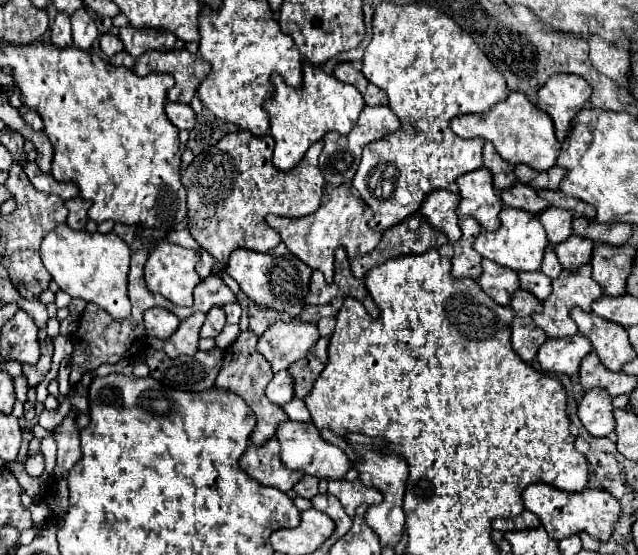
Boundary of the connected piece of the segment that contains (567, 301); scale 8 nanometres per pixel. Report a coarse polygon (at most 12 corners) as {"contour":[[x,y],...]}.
{"contour":[[591,265],[561,271],[533,321],[547,337],[577,333],[573,307],[603,295]]}

